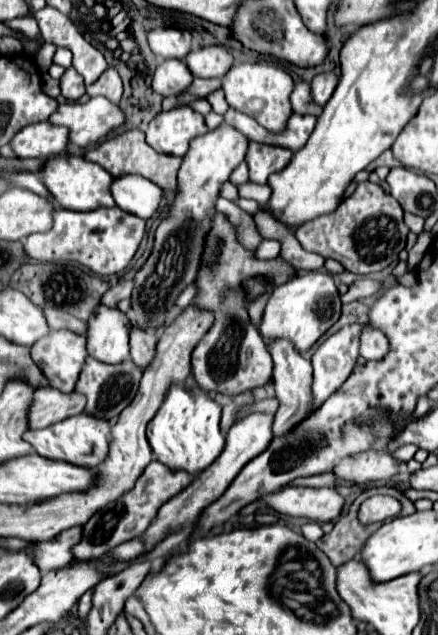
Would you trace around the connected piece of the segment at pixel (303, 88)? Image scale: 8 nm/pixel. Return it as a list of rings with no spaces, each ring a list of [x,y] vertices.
[[[298,82],[290,94],[290,102],[292,102],[292,110],[296,114],[314,114],[320,116],[322,108],[318,104],[314,104],[312,94],[310,94],[310,84],[308,82]]]

